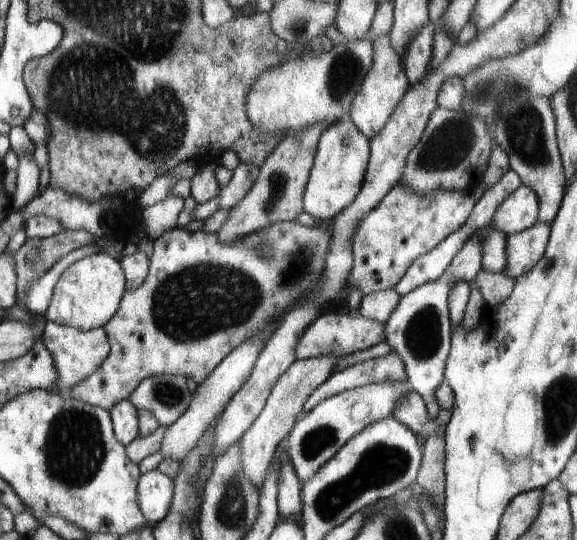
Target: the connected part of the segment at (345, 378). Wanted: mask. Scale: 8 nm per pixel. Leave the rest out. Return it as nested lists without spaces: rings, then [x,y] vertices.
[[[396,352],[385,358],[371,359],[358,365],[348,366],[341,372],[332,374],[325,383],[307,397],[302,415],[310,413],[324,400],[345,391],[352,391],[384,380],[407,380],[408,378],[405,365]]]

